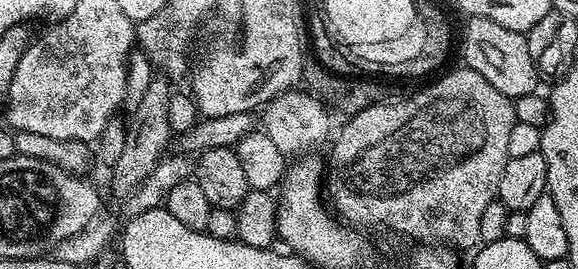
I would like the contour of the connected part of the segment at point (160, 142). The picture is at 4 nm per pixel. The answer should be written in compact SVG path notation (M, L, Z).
M164 77L151 80L144 89L131 117L127 119L125 134L126 144L122 154L119 155L117 164L111 167L111 191L122 201L132 197L135 190L150 177L151 171L155 169L166 149L169 139L173 134L169 125L168 109L173 94L169 89L170 82Z

